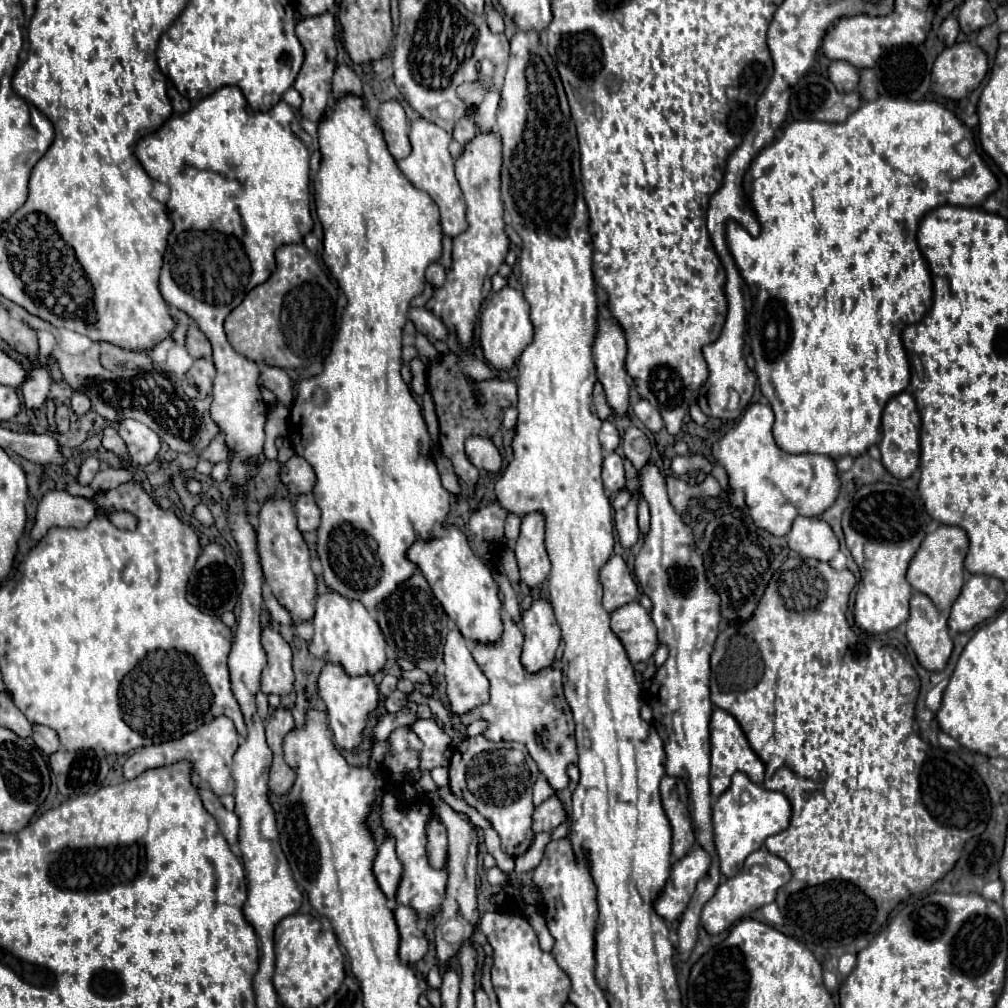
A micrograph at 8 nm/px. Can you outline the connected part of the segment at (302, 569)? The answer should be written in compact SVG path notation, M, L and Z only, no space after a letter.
M275 497L267 501L259 513L259 527L257 527L257 541L259 541L259 557L267 585L271 587L277 601L291 613L293 623L311 621L315 615L315 599L317 599L317 583L311 571L309 549L303 541L301 531L297 529L297 519L293 513L293 505L289 499Z

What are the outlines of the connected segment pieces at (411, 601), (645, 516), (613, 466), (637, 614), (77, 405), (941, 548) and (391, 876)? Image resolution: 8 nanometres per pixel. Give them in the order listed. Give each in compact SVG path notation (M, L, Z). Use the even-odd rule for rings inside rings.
M415 571L391 597L383 599L375 611L379 629L387 641L387 647L393 649L401 659L407 659L415 665L439 665L443 659L443 641L449 631L449 619L437 599L433 599L431 589L421 575Z
M643 495L639 497L639 529L643 535L649 531L649 505Z
M607 453L603 459L603 485L609 493L617 493L625 485L625 473L623 473L623 457L619 453Z
M631 601L611 613L611 631L623 643L633 663L649 661L657 649L657 629L637 601Z
M73 393L73 399L71 399L71 407L73 407L73 411L75 413L87 413L89 411L89 407L91 407L91 403L87 401L87 397L83 397L83 393Z
M939 525L933 533L925 535L919 551L915 553L915 557L909 563L909 569L907 569L907 575L905 575L909 585L913 589L925 593L943 615L949 615L953 601L961 593L963 561L965 561L967 549L969 549L969 539L967 539L967 533L961 527Z
M391 837L385 839L383 845L377 849L377 855L373 861L373 875L383 895L393 901L401 881L401 863L395 855L395 841Z

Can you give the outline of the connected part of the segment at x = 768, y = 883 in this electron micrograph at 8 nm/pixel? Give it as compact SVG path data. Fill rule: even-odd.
M763 844L759 851L755 851L747 857L747 861L745 861L743 869L739 871L739 875L735 875L733 879L727 879L723 885L719 885L713 899L703 907L701 923L703 923L705 931L709 935L717 935L717 933L729 929L741 917L753 913L755 909L767 905L767 903L773 903L775 895L777 895L777 889L781 885L785 885L789 879L791 879L789 865L783 859L779 859L777 855L769 853L765 844Z

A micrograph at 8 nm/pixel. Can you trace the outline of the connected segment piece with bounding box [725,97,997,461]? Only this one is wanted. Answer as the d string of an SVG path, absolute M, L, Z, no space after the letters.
M879 97L875 101L863 103L855 113L847 117L845 123L795 121L783 129L781 137L775 143L765 147L753 159L749 167L751 185L745 185L745 179L743 179L743 191L753 205L753 213L761 225L761 233L753 237L747 231L741 231L741 225L733 219L727 221L725 229L727 229L727 245L731 251L731 257L755 301L751 309L751 317L749 317L751 355L755 359L753 371L757 375L763 397L767 397L767 401L773 407L773 413L775 413L773 437L785 453L791 453L791 455L819 453L819 455L827 455L833 461L837 461L845 455L859 457L871 445L879 443L883 407L887 405L891 397L905 391L910 383L910 365L906 351L903 349L903 341L901 341L903 327L909 323L921 321L933 305L933 283L931 283L929 265L923 259L917 247L917 241L915 241L919 221L931 209L939 205L977 207L987 199L987 195L991 195L997 189L997 179L991 173L991 169L985 165L985 161L979 157L979 153L971 153L967 159L955 153L955 145L969 137L973 137L971 131L941 103L935 103L935 101L915 103L909 99Z

